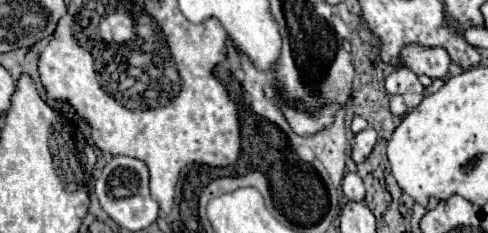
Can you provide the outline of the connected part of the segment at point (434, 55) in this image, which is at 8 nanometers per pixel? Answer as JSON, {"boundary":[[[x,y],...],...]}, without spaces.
{"boundary":[[[406,46],[402,50],[402,64],[416,74],[426,74],[432,80],[438,80],[448,74],[450,58],[448,58],[448,52],[442,48]]]}

